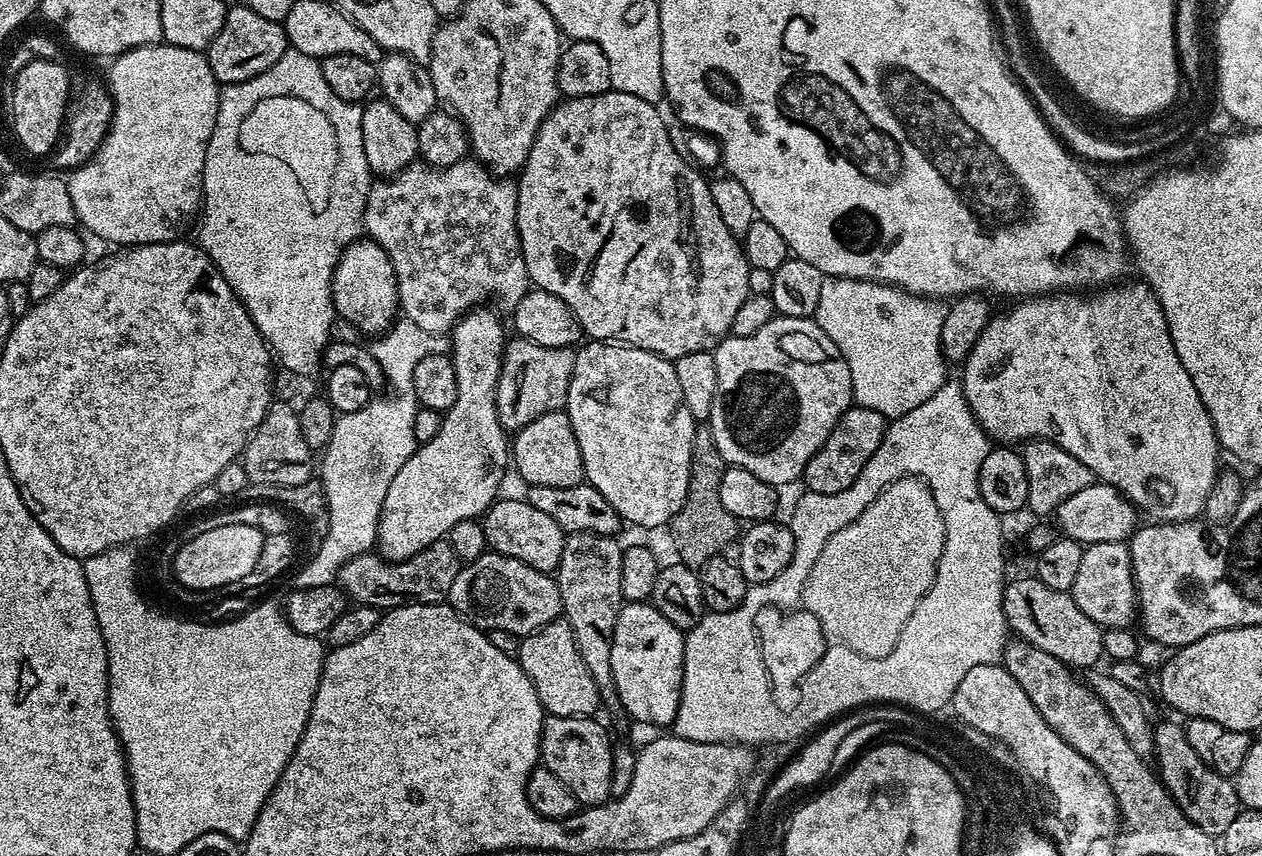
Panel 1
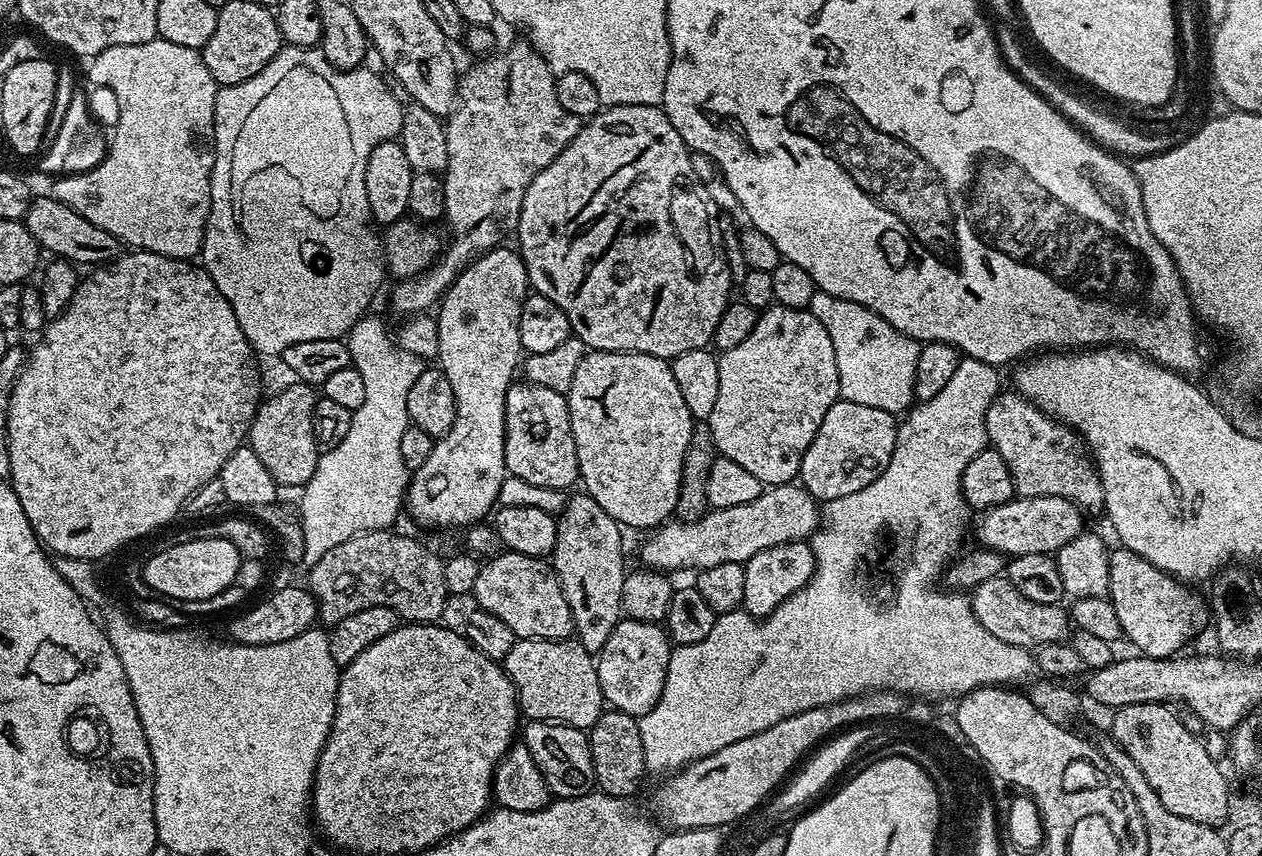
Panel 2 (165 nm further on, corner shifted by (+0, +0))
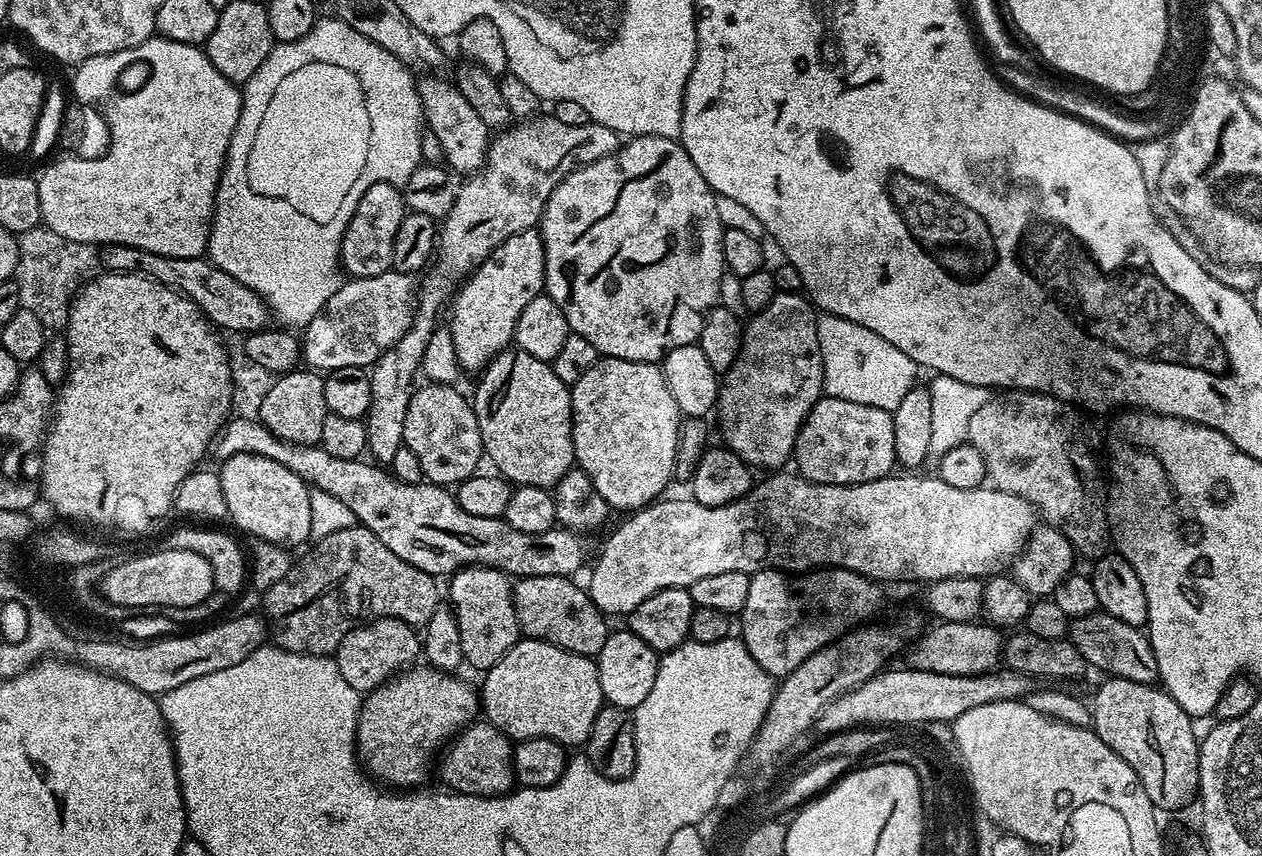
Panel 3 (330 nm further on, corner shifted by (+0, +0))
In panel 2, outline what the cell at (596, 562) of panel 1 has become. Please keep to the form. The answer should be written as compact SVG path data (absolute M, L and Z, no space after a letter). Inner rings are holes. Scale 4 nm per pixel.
M587 494L569 495L568 505L560 513L556 521L556 541L550 557L550 567L555 572L562 586L562 594L571 608L572 625L575 639L588 652L599 654L602 646L606 646L606 638L614 630L614 626L622 619L622 582L626 565L624 565L624 540L620 537L621 525L616 523L594 498Z

